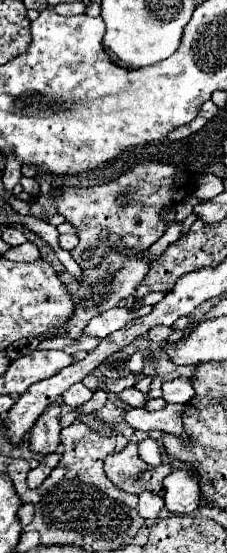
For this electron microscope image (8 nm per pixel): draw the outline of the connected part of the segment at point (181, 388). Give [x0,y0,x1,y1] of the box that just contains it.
[162,376,196,404]

